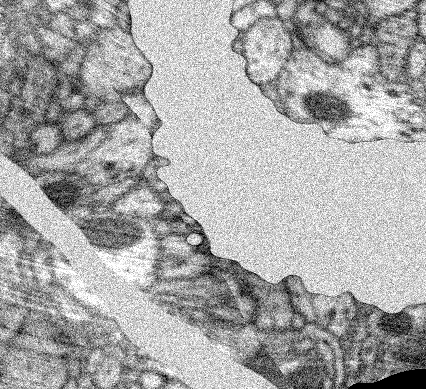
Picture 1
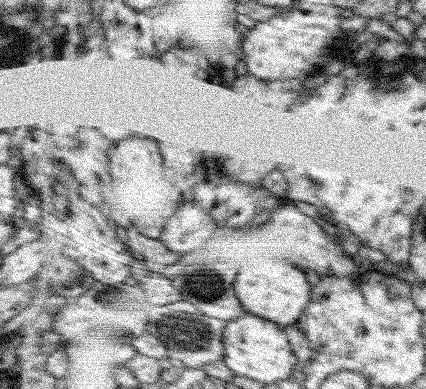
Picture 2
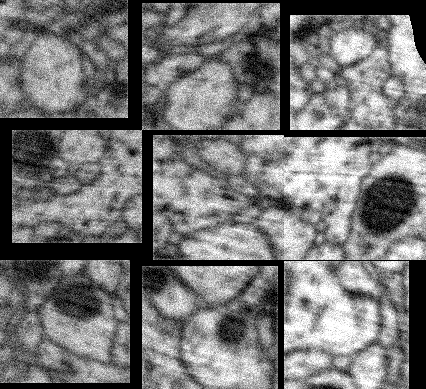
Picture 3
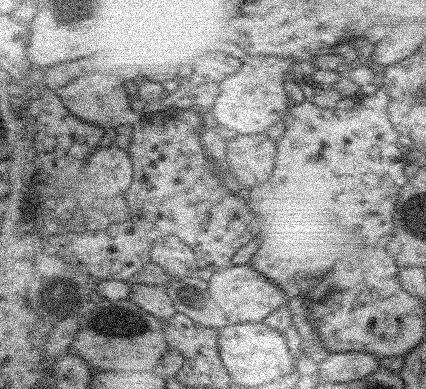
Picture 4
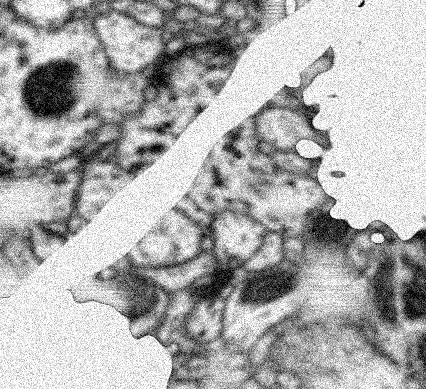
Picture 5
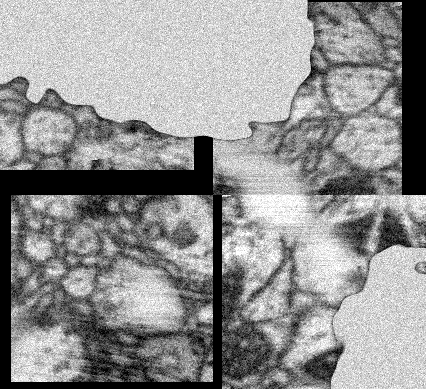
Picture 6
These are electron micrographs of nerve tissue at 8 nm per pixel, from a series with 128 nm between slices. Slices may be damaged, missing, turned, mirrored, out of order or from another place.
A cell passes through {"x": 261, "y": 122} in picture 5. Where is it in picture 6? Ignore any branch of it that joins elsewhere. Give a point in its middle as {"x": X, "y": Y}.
{"x": 48, "y": 130}

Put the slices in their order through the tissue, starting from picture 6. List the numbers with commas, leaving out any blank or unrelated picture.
6, 2, 4, 3, 1, 5

